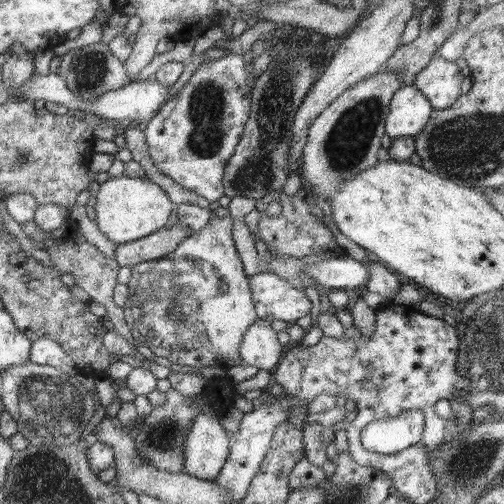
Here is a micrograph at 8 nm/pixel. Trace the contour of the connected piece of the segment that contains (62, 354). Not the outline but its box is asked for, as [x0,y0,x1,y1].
[29,338,78,376]

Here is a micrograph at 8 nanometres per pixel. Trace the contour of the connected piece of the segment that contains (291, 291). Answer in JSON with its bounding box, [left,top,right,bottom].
[249,272,313,325]

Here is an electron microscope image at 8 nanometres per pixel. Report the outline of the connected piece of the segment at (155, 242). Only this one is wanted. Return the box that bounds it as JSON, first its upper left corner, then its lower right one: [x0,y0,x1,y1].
[113,223,190,268]

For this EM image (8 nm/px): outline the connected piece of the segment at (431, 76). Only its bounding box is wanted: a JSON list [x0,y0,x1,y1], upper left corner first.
[414,54,465,110]

